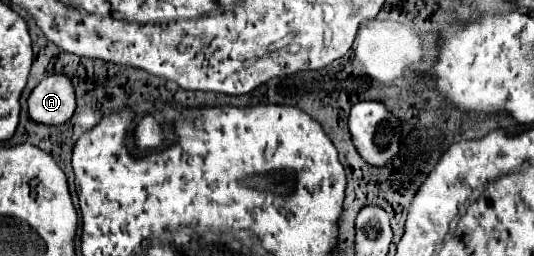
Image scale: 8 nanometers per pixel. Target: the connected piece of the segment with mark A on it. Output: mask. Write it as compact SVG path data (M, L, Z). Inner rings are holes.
M65 75L43 79L29 95L29 117L43 125L63 125L75 111L75 91Z

